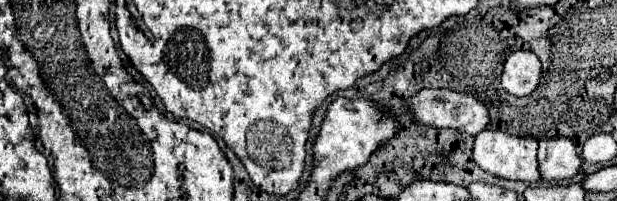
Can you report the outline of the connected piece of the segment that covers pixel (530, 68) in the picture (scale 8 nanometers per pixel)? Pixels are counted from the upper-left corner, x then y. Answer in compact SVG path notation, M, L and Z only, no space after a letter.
M529 50L511 52L501 74L503 88L513 96L529 96L541 78L541 62Z

